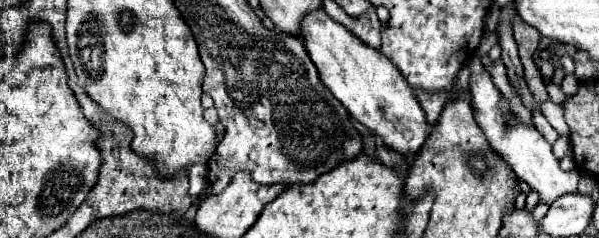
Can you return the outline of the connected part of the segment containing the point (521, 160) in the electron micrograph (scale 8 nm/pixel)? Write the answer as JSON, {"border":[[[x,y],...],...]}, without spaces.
{"border":[[[475,60],[469,62],[469,66],[471,66],[471,72],[473,72],[469,90],[471,90],[471,98],[473,98],[473,108],[475,108],[475,120],[481,126],[481,130],[485,132],[491,148],[497,154],[501,154],[501,158],[513,168],[513,172],[517,174],[517,178],[523,180],[523,182],[527,182],[539,194],[539,198],[543,202],[551,204],[559,196],[575,194],[577,192],[577,184],[581,180],[581,174],[579,172],[565,172],[565,170],[561,170],[559,160],[551,152],[551,144],[533,126],[527,126],[527,124],[523,124],[517,118],[515,126],[507,128],[501,112],[497,110],[499,108],[497,106],[499,104],[499,90],[497,90],[497,86],[485,74],[485,70],[483,70],[483,66],[481,66],[479,60],[477,62]]]}

